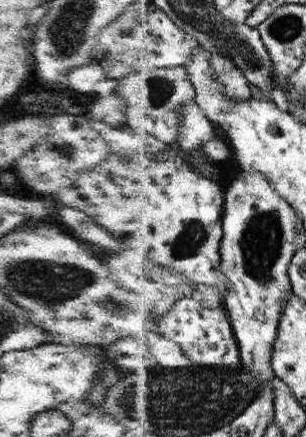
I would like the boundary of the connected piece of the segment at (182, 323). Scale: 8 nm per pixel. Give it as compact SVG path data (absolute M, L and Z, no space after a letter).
M185 298L175 305L175 311L165 315L158 323L161 333L181 344L185 355L195 363L205 365L242 364L242 351L233 328L232 317L225 303L219 309L205 307L199 299Z

